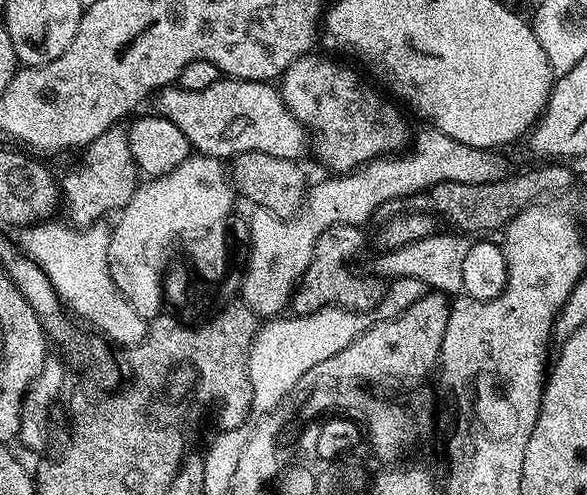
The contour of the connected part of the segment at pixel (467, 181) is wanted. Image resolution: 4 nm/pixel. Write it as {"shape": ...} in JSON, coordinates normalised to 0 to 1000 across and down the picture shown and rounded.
{"shape":[[[721,259],[727,261],[705,271],[704,291],[692,305],[646,317],[601,349],[559,356],[559,366],[545,374],[532,372],[533,396],[525,414],[535,416],[532,428],[538,440],[557,438],[557,446],[564,446],[564,438],[571,438],[571,455],[618,459],[632,436],[637,440],[644,432],[651,414],[666,414],[678,398],[692,402],[705,390],[724,390],[744,370],[770,366],[787,374],[835,374],[865,356],[867,341],[855,307],[799,297],[779,289],[779,281],[765,281],[765,273],[748,261]]]}

